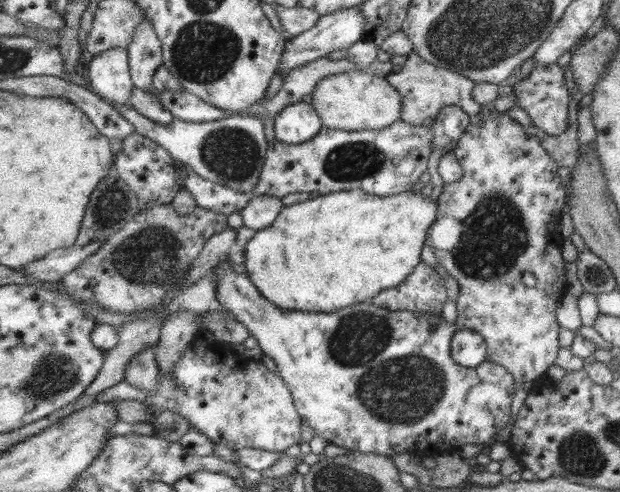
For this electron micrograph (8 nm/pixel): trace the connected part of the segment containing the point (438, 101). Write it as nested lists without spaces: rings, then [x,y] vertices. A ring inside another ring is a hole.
[[[412,51],[406,54],[404,64],[396,73],[388,72],[384,78],[399,92],[401,103],[399,120],[404,123],[424,127],[431,125],[440,108],[446,105],[457,105],[471,120],[476,120],[483,115],[480,106],[471,98],[474,81],[456,72],[436,67]]]

